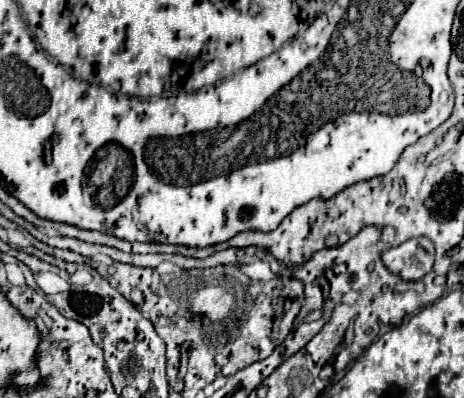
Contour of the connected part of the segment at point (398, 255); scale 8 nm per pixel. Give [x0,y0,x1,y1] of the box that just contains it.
[382,238,434,280]

